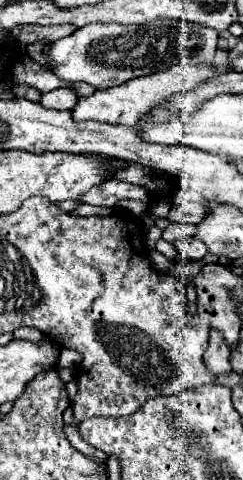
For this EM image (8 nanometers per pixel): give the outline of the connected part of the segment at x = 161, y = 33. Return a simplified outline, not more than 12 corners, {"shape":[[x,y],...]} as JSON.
{"shape":[[178,19],[90,23],[48,45],[66,83],[108,89],[212,59],[218,33]]}

